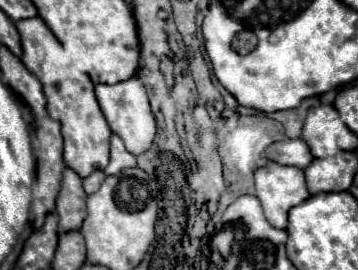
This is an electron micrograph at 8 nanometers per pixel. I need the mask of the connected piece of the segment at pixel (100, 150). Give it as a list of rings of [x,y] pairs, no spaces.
[[[40,17],[24,19],[16,23],[16,29],[22,37],[22,63],[38,75],[38,79],[44,85],[44,95],[48,99],[48,113],[52,119],[58,119],[62,123],[62,137],[64,137],[64,163],[74,169],[80,177],[88,177],[96,169],[104,169],[108,165],[108,147],[110,147],[110,127],[98,107],[98,101],[94,97],[94,83],[88,77],[88,73],[80,69],[70,69],[72,65],[58,65],[52,59],[42,61],[42,49],[40,49],[40,37],[54,37],[54,33],[48,29],[48,25]]]

